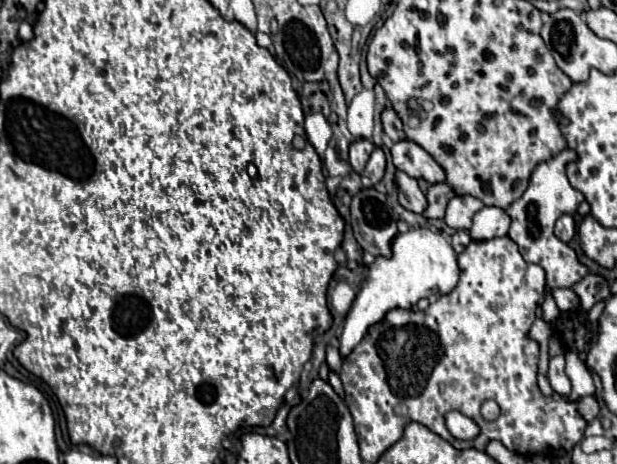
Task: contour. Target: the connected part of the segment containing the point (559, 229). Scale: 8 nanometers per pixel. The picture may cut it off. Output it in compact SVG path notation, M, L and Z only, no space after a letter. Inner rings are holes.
M561 215L557 219L557 223L555 223L555 235L561 241L565 241L565 243L571 241L571 237L575 235L575 219L573 219L573 215Z

